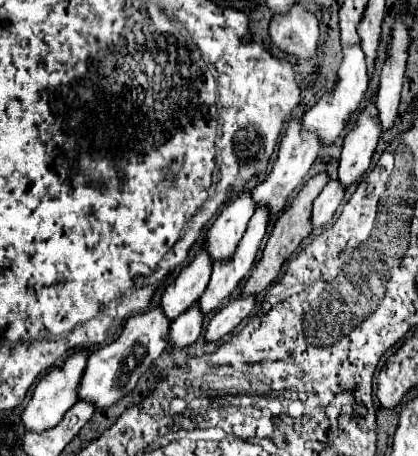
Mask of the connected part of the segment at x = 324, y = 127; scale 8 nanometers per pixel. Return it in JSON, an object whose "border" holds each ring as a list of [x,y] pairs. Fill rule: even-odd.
{"border":[[[360,47],[344,49],[344,59],[338,69],[338,83],[328,95],[324,95],[312,109],[306,111],[302,119],[304,129],[314,133],[322,145],[332,145],[342,135],[342,131],[350,125],[350,121],[354,121],[354,117],[358,115],[360,105],[366,97],[366,89],[368,89],[368,77],[366,77],[366,63],[364,63],[362,49]]]}

